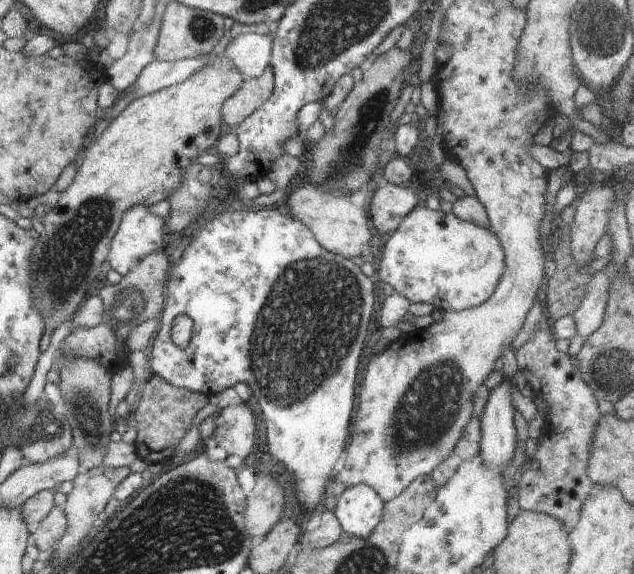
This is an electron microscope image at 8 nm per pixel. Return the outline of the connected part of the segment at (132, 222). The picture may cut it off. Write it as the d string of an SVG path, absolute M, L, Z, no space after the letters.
M136 204L122 216L119 228L112 238L106 260L115 272L126 275L144 256L166 247L166 222L163 217L151 213L151 205Z

